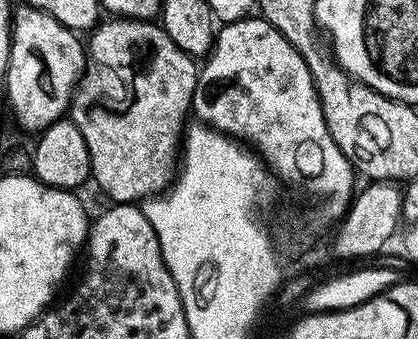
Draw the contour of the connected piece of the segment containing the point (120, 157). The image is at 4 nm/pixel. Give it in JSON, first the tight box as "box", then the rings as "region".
{"box":[70,18,198,204],"region":[[[144,18],[108,19],[112,20],[105,19],[91,33],[92,41],[87,41],[86,52],[91,63],[93,60],[106,75],[120,77],[112,84],[112,96],[107,96],[100,89],[98,81],[85,79],[75,93],[74,103],[70,108],[70,119],[78,126],[88,144],[90,172],[94,180],[96,176],[101,190],[109,196],[109,201],[130,204],[163,193],[173,179],[174,169],[178,164],[178,141],[185,127],[184,115],[189,115],[192,95],[196,89],[198,64],[189,53],[182,51],[168,37],[168,33],[159,23],[149,22]]]}

